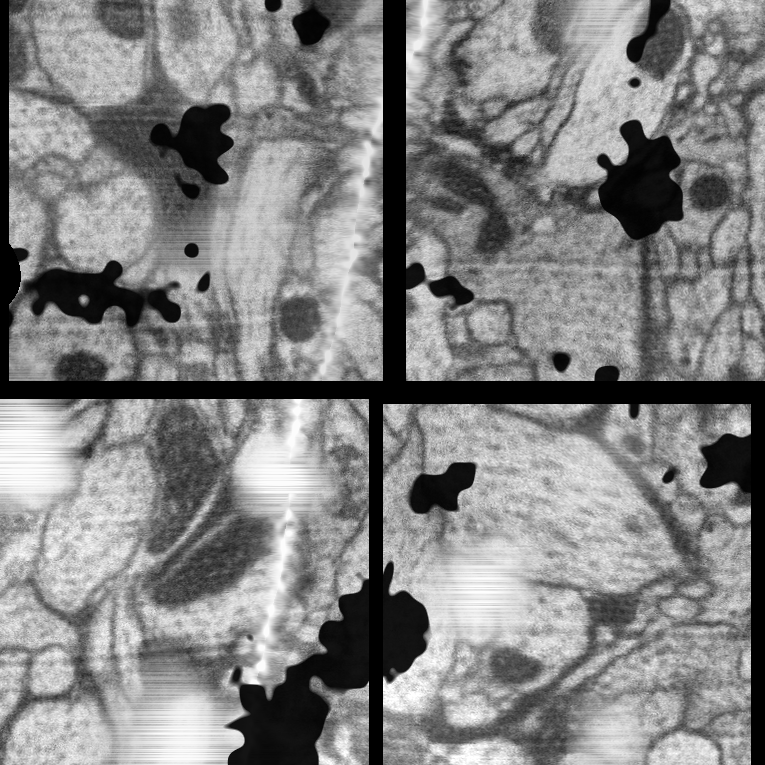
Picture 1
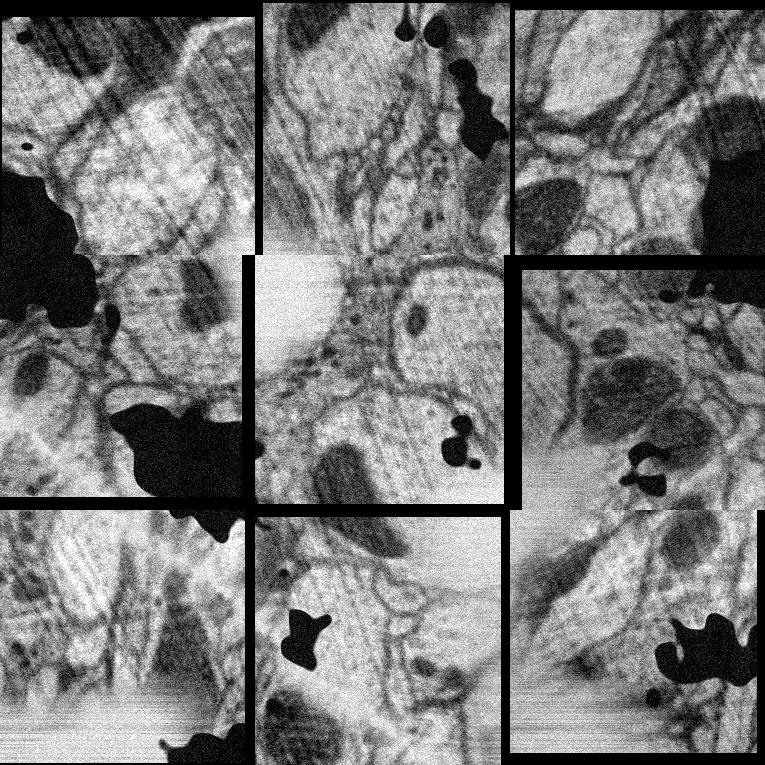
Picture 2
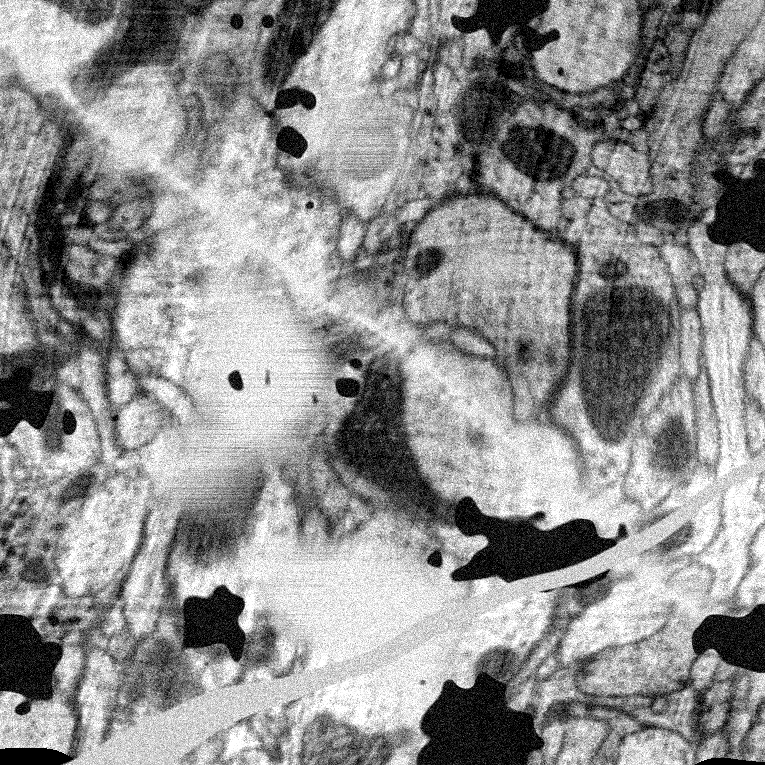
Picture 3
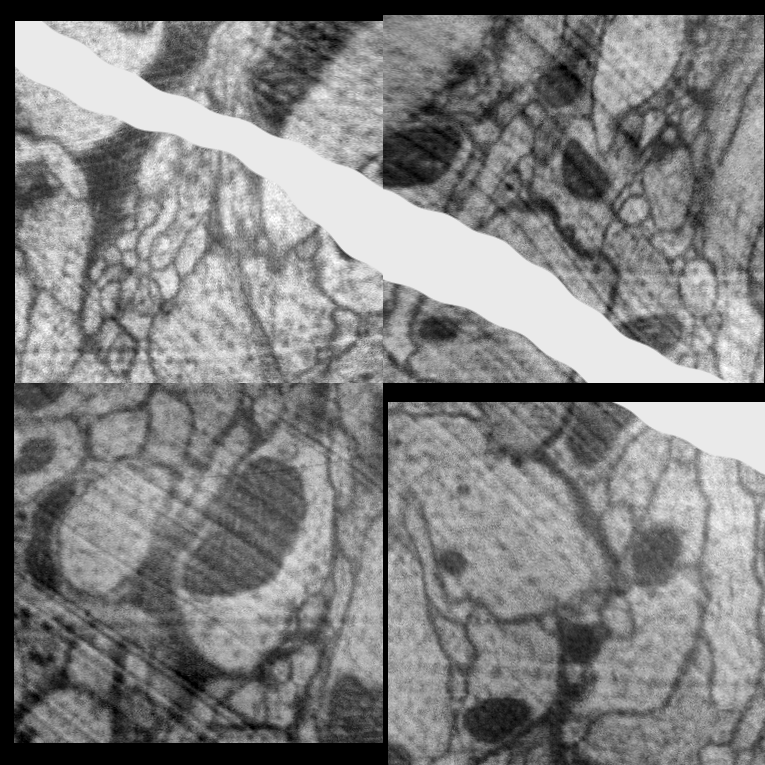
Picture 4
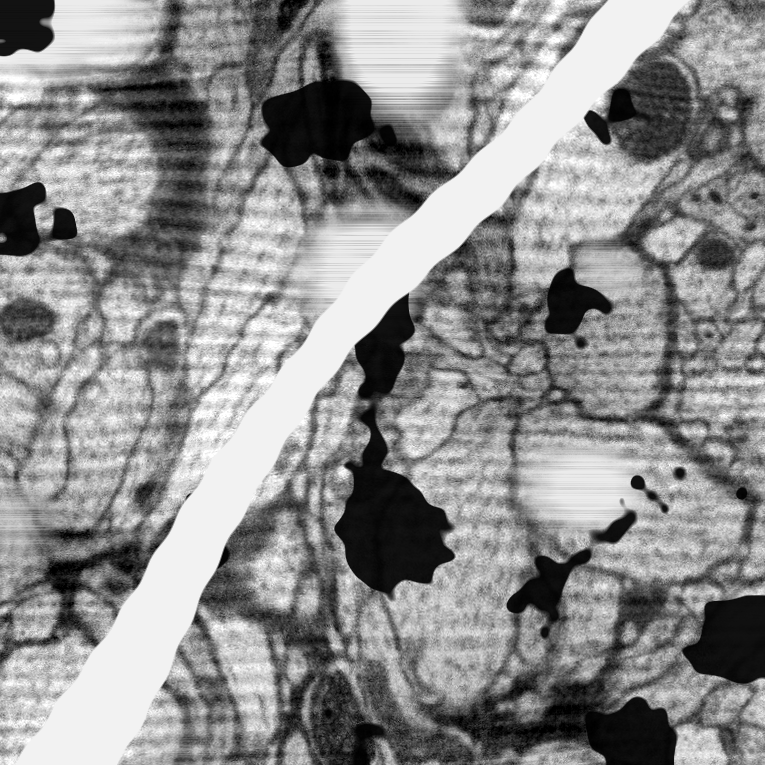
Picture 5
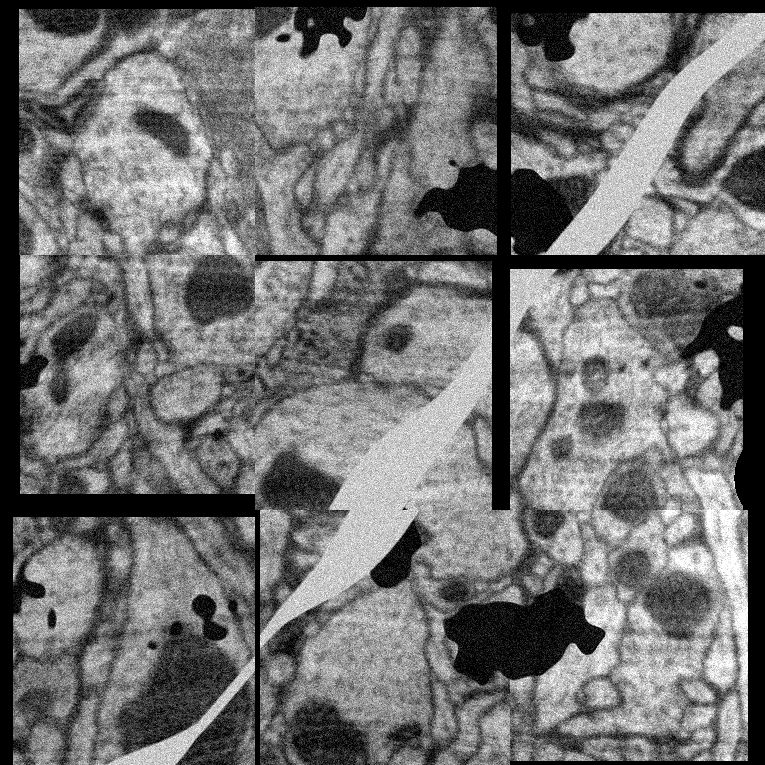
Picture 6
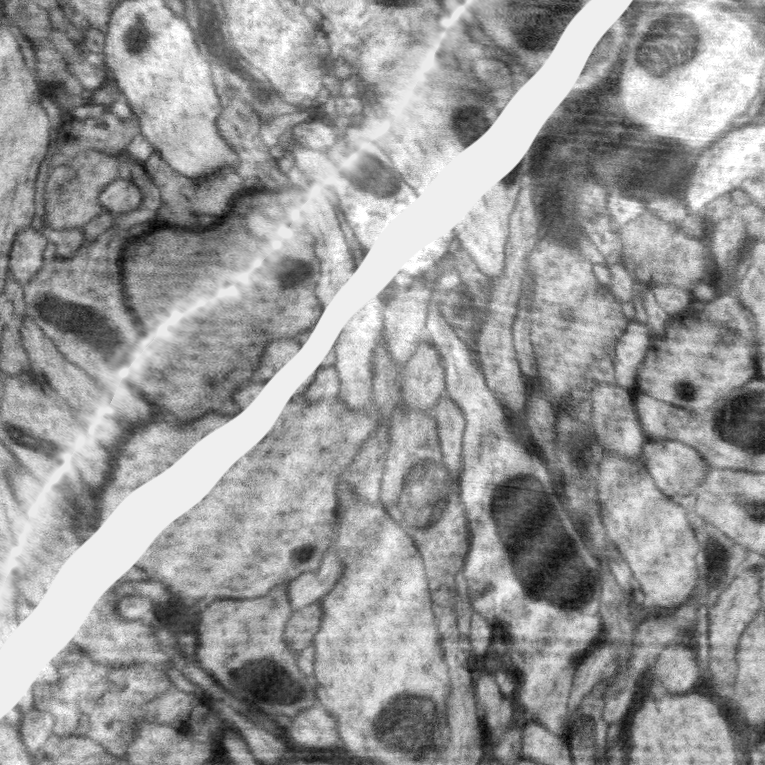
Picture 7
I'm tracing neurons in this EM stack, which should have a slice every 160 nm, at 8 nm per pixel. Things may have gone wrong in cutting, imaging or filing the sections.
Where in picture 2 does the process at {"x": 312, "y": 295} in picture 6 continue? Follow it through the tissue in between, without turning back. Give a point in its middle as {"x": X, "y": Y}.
{"x": 394, "y": 205}

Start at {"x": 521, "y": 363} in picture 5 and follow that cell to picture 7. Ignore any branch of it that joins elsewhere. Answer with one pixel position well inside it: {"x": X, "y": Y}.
{"x": 280, "y": 356}

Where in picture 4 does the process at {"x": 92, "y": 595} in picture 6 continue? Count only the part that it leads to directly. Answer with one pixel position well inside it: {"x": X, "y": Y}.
{"x": 104, "y": 539}

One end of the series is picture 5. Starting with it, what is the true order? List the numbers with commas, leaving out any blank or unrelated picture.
5, 1, 7, 4, 3, 2, 6

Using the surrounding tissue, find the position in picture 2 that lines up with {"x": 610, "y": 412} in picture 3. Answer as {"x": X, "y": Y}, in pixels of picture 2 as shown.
{"x": 618, "y": 424}

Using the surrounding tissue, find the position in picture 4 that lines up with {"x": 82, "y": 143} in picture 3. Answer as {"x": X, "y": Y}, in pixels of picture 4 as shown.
{"x": 110, "y": 202}

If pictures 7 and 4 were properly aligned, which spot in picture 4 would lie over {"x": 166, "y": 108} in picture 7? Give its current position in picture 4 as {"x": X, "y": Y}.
{"x": 625, "y": 103}

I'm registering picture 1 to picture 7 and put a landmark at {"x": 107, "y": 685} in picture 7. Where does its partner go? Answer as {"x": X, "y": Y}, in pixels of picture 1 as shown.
{"x": 686, "y": 666}

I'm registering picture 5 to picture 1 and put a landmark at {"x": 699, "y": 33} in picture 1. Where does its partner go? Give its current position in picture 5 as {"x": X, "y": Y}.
{"x": 712, "y": 97}

